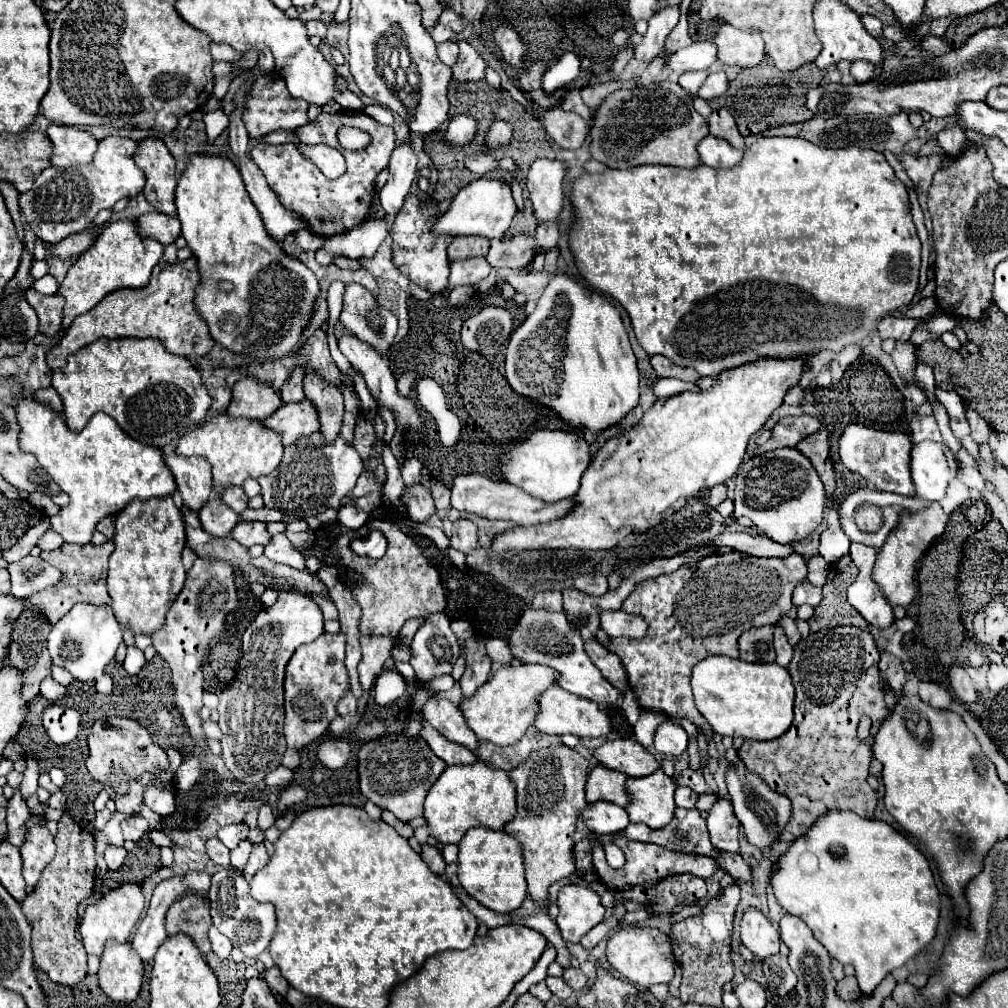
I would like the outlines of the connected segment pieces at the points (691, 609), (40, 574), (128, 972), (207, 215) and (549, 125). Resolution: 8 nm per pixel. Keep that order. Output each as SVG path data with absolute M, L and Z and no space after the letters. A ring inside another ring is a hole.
M727 551L727 553L713 553L701 559L697 569L681 565L673 573L641 581L633 589L633 593L625 599L623 609L633 615L641 615L649 623L649 635L645 635L645 639L609 639L607 643L607 649L621 657L629 685L633 685L633 691L637 695L639 707L665 717L689 719L697 729L703 731L707 739L707 755L711 759L717 759L713 729L709 727L709 723L705 723L705 717L697 711L693 703L693 693L689 685L691 669L709 655L739 657L737 651L739 635L751 627L775 625L793 607L791 603L793 589L805 577L807 577L807 561L797 553L791 553L789 557L751 557L747 553Z
M27 555L17 563L9 563L7 567L11 575L11 595L13 597L27 597L33 591L41 591L45 587L57 585L61 581L61 571L43 561L41 557Z
M109 939L101 955L99 985L113 1001L135 1001L143 983L143 961L131 943Z
M193 153L189 155L189 165L187 169L183 171L177 187L175 187L175 203L177 203L177 217L181 221L181 233L189 245L189 249L193 251L193 255L197 257L199 261L199 273L201 273L201 283L197 287L197 295L195 295L195 307L197 311L201 313L201 317L207 321L209 325L209 331L211 331L211 337L221 343L223 347L227 347L229 351L233 353L243 353L243 355L253 355L253 357L259 357L259 359L277 359L277 357L285 357L299 341L301 341L301 333L305 329L305 325L309 323L311 315L313 315L313 303L317 299L317 293L319 293L319 283L317 283L317 277L297 259L293 259L291 255L287 255L265 231L263 223L261 223L261 215L259 211L255 209L255 205L251 203L249 199L249 193L245 191L245 183L241 179L241 173L239 173L239 167L227 159L227 157L221 157L221 155L203 155L203 153Z
M561 107L547 109L543 125L549 137L563 149L577 149L587 137L587 123L575 113L563 111Z

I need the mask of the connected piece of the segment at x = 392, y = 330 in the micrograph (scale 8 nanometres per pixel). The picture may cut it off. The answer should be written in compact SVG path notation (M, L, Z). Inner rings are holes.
M347 283L343 293L343 311L339 321L361 341L373 345L383 355L389 353L389 341L397 333L397 317L381 307L363 285Z

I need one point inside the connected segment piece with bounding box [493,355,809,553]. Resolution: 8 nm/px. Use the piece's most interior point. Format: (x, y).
(690, 442)

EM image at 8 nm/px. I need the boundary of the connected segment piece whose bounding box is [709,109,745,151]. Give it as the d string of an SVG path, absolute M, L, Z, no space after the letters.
M719 109L719 111L711 113L711 117L709 117L709 133L729 141L735 149L745 151L745 141L739 135L735 119L733 119L733 115L727 109Z

